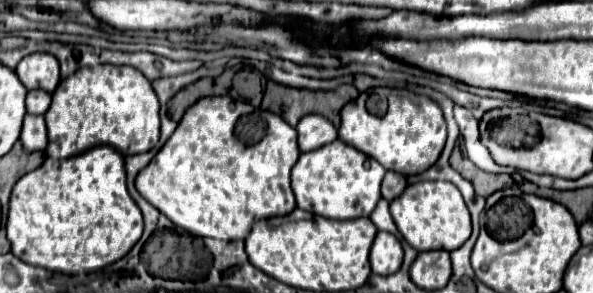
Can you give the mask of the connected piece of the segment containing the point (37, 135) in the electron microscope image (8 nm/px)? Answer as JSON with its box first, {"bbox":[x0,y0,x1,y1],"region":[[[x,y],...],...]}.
{"bbox":[20,114,48,152],"region":[[[26,114],[24,116],[24,126],[22,126],[22,136],[20,136],[24,148],[28,152],[34,150],[44,150],[48,140],[46,140],[46,124],[44,124],[44,116],[34,116],[34,114]]]}

